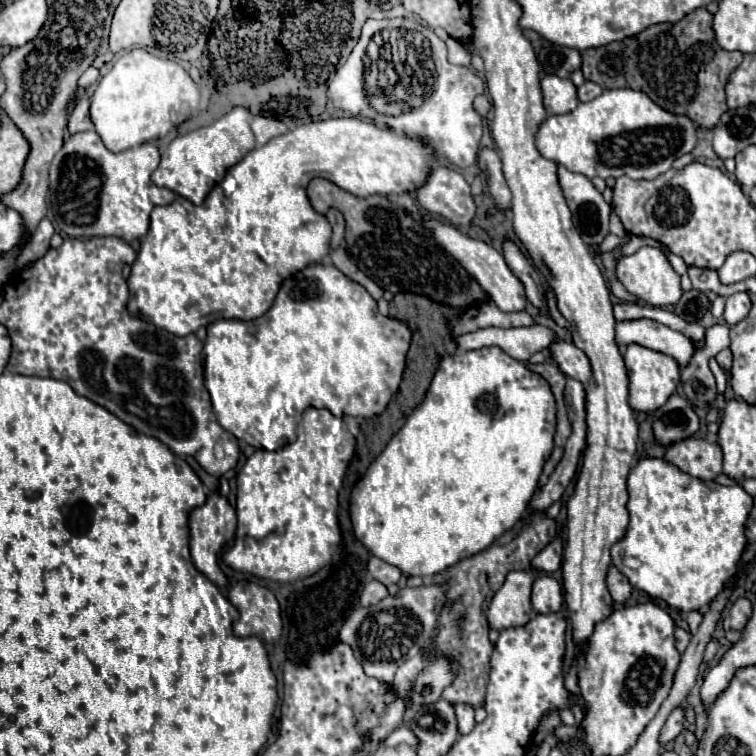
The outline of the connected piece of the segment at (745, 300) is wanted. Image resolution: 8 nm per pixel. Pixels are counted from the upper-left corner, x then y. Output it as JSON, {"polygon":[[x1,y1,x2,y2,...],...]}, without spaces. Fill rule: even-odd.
{"polygon":[[734,293,726,299,726,309,724,309,724,321,732,327,738,321,742,321,750,311,750,297,748,293]]}

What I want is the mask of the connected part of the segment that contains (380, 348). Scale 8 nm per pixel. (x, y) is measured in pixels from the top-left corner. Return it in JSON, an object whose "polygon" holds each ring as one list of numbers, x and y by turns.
{"polygon":[[312,263,308,267,304,267,302,271,290,275,288,279,282,281,282,287,276,295,274,305,270,307,270,311,258,319,252,321,238,321,238,319,220,319,208,325,208,337,204,343,204,381,206,381,206,389,212,397,212,407,216,413,218,423,230,431,234,437,238,437,240,441,250,443,256,449,268,449,268,451,276,451,288,443,294,443,296,439,296,427,302,419,302,413,306,407,318,407,318,409,330,409,334,417,342,419,342,415,352,415,352,417,374,417,380,415,386,405,390,403,390,399,394,397,394,393,400,387,402,381,402,371,406,367,406,353,410,347,410,339,412,339,412,331,408,327,406,321,400,319,392,319,386,317,378,311,376,301,372,299,372,295,356,281,348,279,340,269,336,269,332,263]]}

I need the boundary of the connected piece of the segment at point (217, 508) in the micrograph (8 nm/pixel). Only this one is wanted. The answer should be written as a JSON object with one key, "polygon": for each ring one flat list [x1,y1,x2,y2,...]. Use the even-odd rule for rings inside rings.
{"polygon":[[212,495,202,507,196,507,190,513,190,553,192,553,194,567,220,589,228,587,228,579,218,567,218,553,230,547,230,543,234,541,234,533,236,533,234,507,230,507,230,503,220,495]]}

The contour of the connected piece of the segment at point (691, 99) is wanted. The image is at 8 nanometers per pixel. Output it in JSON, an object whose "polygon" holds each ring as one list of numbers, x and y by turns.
{"polygon":[[700,7,678,23,650,25,634,37,582,51,582,73,602,89,630,87,644,91,666,111,688,115,700,127,710,129,728,111,724,85,740,61,740,51,724,51,716,43,712,15]]}

